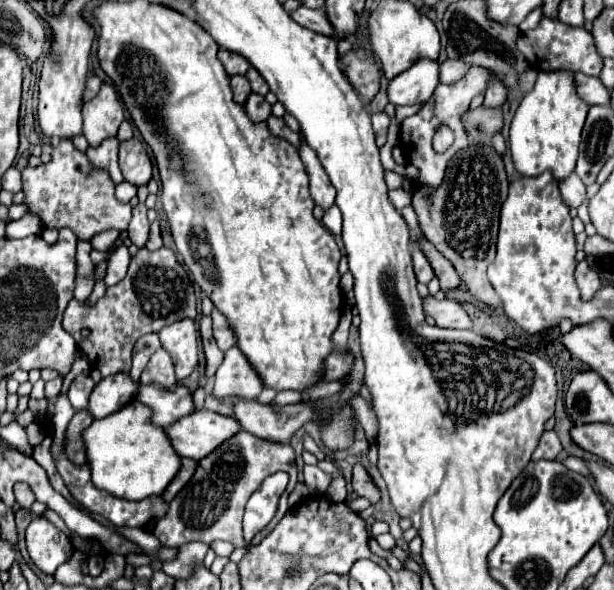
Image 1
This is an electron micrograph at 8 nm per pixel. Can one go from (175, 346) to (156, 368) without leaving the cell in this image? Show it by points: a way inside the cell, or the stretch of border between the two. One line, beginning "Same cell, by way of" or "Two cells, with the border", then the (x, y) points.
Two cells, with the border (162, 346), (163, 349), (171, 356), (172, 364), (174, 365), (175, 375), (179, 383)

